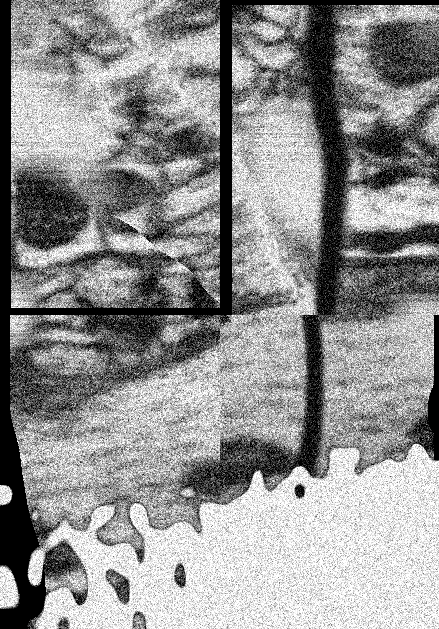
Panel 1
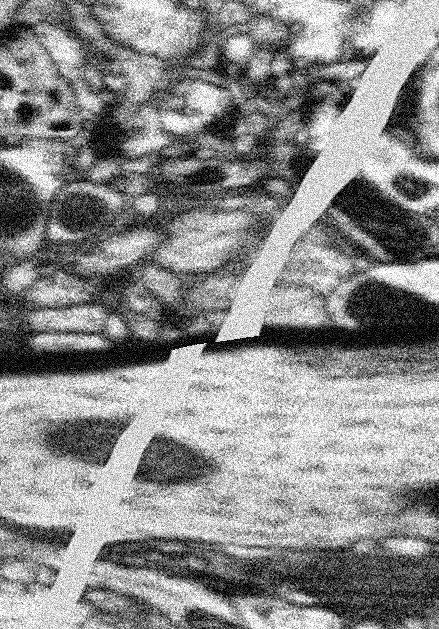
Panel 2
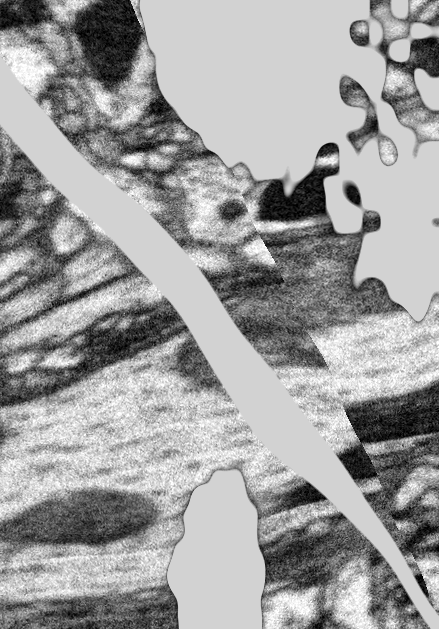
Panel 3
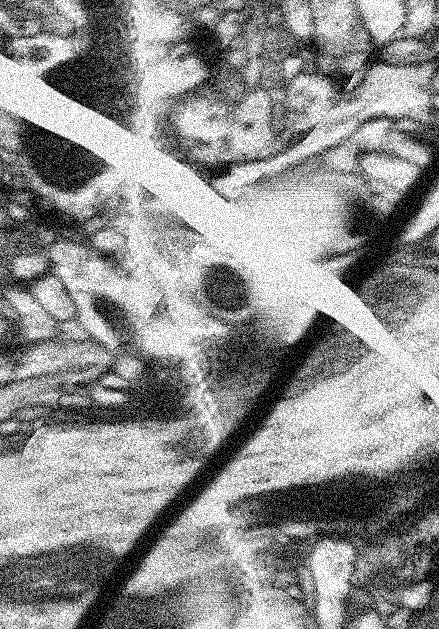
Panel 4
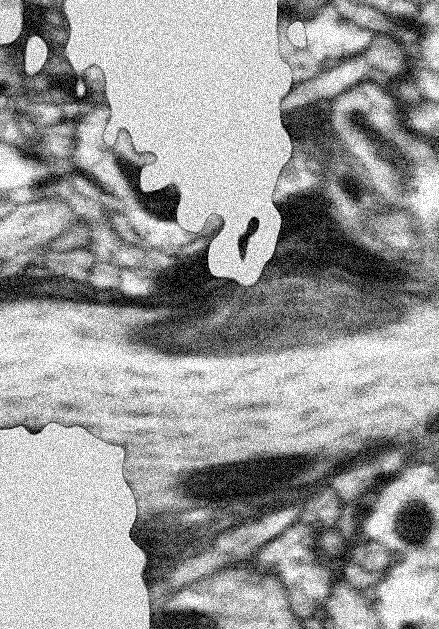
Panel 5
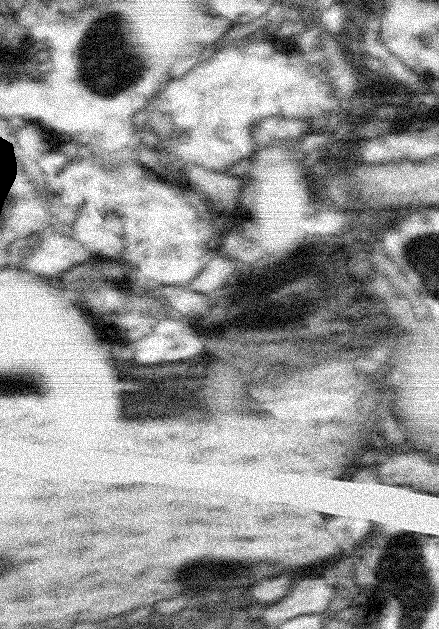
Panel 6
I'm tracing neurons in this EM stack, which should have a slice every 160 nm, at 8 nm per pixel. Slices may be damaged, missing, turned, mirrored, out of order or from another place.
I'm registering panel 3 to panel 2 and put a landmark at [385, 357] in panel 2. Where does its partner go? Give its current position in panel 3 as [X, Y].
[349, 297]

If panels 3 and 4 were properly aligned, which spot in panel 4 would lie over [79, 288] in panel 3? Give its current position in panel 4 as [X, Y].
[82, 356]

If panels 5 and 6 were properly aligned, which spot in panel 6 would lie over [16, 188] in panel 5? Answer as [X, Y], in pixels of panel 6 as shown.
[37, 270]

